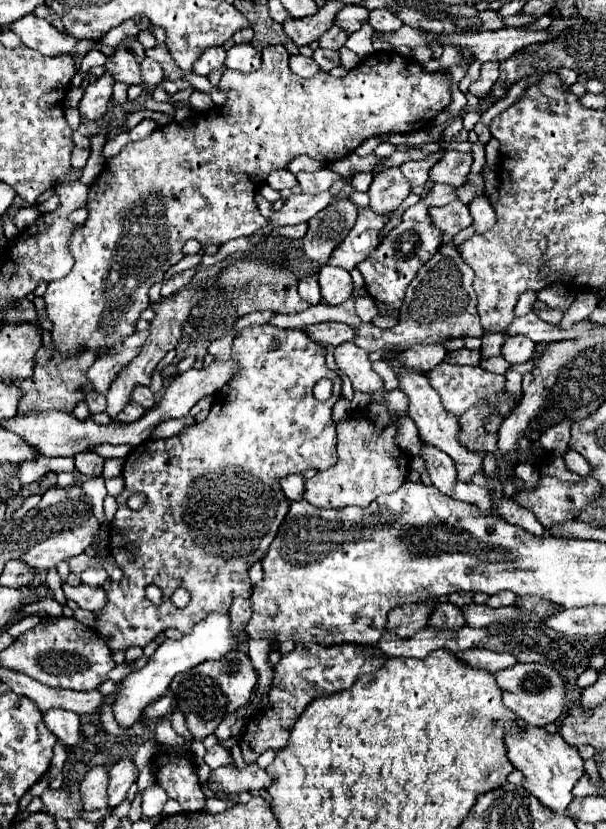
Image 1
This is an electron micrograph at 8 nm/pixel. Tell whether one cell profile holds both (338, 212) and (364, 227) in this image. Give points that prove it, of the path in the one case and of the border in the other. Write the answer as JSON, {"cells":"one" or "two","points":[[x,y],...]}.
{"cells":"two","points":[[326,264],[333,250],[340,246],[345,236],[353,229],[358,218],[358,208]]}

